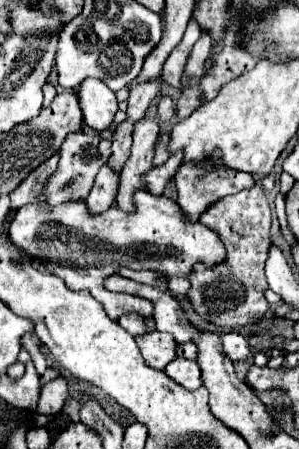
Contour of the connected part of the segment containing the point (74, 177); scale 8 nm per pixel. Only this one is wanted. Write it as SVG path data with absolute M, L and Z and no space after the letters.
M86 132L68 134L62 144L62 156L60 156L58 168L50 176L50 182L46 182L46 190L44 190L46 202L50 202L50 206L58 206L68 200L70 202L84 200L92 188L92 182L94 182L98 170L108 162L108 158L112 154L110 144L112 144L112 140L106 140L100 134L86 134Z

